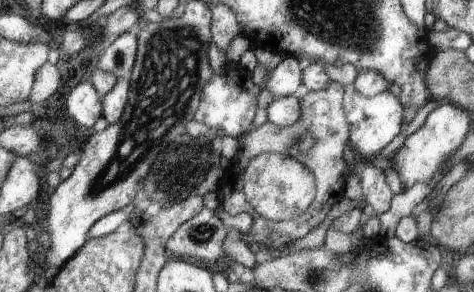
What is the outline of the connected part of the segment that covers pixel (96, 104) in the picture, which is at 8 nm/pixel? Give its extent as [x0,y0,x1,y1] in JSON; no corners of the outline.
[66,81,103,128]

